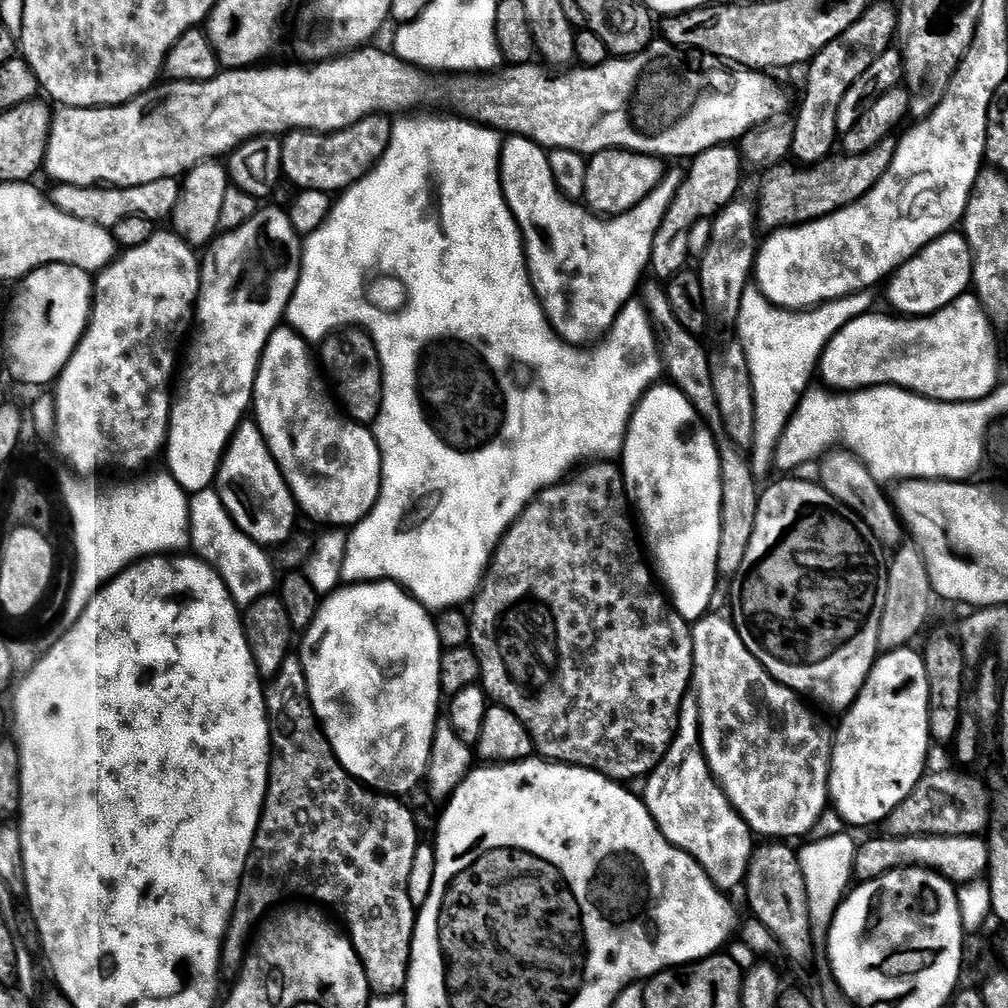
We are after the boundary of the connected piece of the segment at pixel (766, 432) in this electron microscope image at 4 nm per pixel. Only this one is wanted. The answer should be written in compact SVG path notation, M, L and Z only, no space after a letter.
M755 286L745 290L738 321L738 343L748 359L747 375L754 386L756 443L750 452L750 463L757 478L764 478L768 471L773 471L780 435L805 392L809 391L812 376L814 380L817 375L824 347L830 338L834 338L834 334L838 334L838 330L842 330L842 326L873 311L872 295L871 291L856 292L852 296L817 304L815 308L793 310L777 308Z

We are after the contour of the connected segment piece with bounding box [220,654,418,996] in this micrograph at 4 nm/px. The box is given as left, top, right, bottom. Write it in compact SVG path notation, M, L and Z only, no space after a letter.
M290 654L286 658L286 662L282 662L282 670L278 670L278 674L271 677L270 683L267 685L266 699L268 701L268 725L272 735L273 751L272 765L268 771L268 793L264 799L264 812L260 815L260 825L256 831L252 853L248 859L244 876L240 880L240 889L238 890L236 905L232 911L232 918L228 921L228 933L224 936L224 945L220 951L220 970L223 979L232 982L239 977L240 972L244 968L244 960L248 957L250 941L253 939L258 925L281 901L285 898L311 898L324 906L333 904L344 915L344 920L348 923L348 928L346 927L347 935L350 937L354 950L366 970L369 989L376 996L394 996L403 993L404 987L408 984L408 967L412 957L412 939L414 938L416 917L418 915L417 905L415 903L412 905L412 896L408 893L408 879L411 878L412 867L416 864L416 820L412 817L411 810L404 805L405 801L403 799L381 794L379 791L361 784L359 780L352 777L340 765L334 750L330 746L330 742L324 736L324 731L320 729L320 723L316 721L316 715L312 709L310 694L308 693L306 670L302 666L299 655Z

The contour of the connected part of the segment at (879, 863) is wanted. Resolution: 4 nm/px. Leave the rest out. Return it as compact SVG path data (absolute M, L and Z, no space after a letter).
M879 834L856 849L852 875L857 881L882 878L895 868L925 866L937 870L957 885L969 884L981 877L988 868L988 846L975 836L889 836Z

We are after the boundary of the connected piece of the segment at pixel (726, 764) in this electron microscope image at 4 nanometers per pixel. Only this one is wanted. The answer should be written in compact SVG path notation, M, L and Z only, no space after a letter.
M709 614L703 620L695 621L691 625L692 629L692 645L694 646L694 662L692 663L692 678L694 681L694 695L698 706L700 707L700 744L704 747L704 756L708 759L708 765L712 771L712 775L720 782L720 787L724 789L724 793L728 795L739 816L748 823L753 833L760 838L792 838L788 836L804 836L816 823L820 820L820 815L824 811L829 811L830 797L828 795L828 783L830 782L830 770L832 769L832 745L834 743L834 732L828 724L820 716L815 716L809 705L797 693L791 692L788 687L779 682L770 675L762 666L762 662L758 662L758 658L754 658L754 654L750 654L750 650L746 650L746 642L742 642L742 638L738 634L736 625L732 623L727 615L715 616Z

